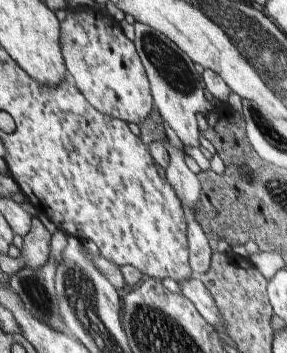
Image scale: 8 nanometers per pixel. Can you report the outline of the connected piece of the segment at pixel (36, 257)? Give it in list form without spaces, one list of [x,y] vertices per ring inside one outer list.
[[[32,217],[31,232],[24,238],[21,254],[26,259],[26,267],[41,267],[48,262],[50,252],[50,237],[52,235],[44,227],[38,217]]]

